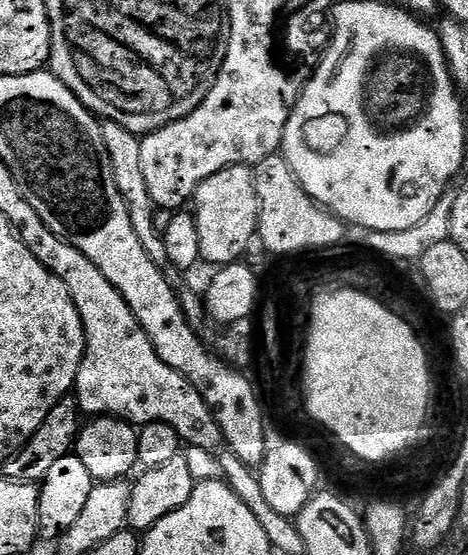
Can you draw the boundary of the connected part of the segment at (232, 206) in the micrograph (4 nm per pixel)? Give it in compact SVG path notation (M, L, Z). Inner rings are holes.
M248 166L223 168L215 176L207 176L193 193L192 209L197 215L202 259L213 268L232 266L257 238L259 196L255 192L253 170ZM194 206L194 207L193 207Z

